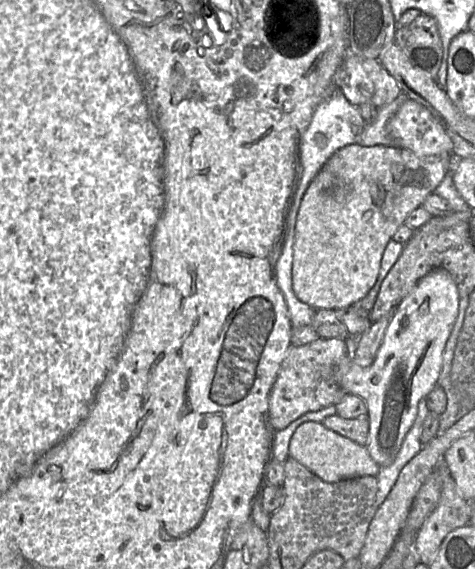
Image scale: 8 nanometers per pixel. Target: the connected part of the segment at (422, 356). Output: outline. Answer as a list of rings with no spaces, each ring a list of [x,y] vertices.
[[[443,268],[433,269],[419,280],[393,311],[373,363],[368,367],[361,367],[352,361],[351,356],[346,356],[336,369],[336,380],[343,391],[361,397],[367,404],[369,432],[366,448],[379,467],[393,463],[406,434],[416,420],[419,401],[425,399],[438,382],[443,351],[457,317],[459,302],[458,288],[451,274]]]

